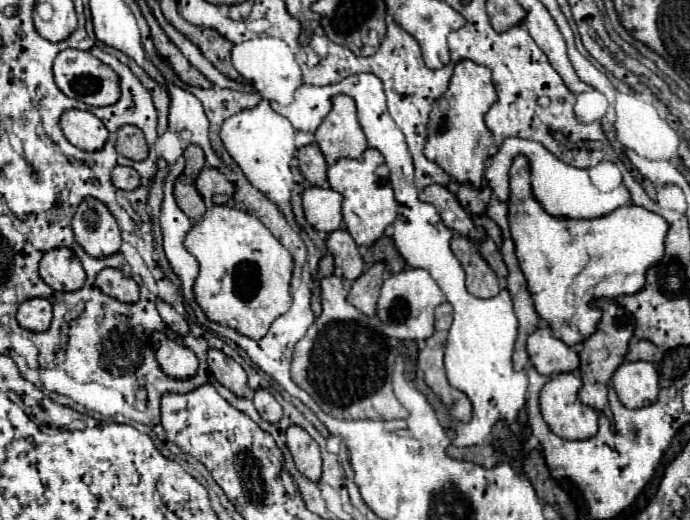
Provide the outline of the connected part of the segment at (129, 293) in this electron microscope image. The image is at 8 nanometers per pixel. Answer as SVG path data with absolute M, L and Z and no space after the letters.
M102 269L96 277L96 287L124 303L136 303L140 299L138 283L132 277L124 277L120 269Z

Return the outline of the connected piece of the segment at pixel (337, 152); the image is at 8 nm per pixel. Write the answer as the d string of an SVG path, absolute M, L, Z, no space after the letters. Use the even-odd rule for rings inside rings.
M334 97L332 111L316 129L316 143L324 153L328 165L336 163L342 157L362 157L362 153L368 149L368 143L356 119L356 105L352 97Z

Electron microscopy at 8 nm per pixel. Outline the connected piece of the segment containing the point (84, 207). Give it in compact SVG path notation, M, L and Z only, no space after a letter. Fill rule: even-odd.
M94 197L82 199L72 217L72 229L76 241L92 257L108 257L120 251L122 237L118 223L108 207Z

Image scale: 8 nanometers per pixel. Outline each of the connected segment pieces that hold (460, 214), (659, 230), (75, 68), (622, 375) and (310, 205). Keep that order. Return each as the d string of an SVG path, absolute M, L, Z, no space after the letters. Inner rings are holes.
M430 185L420 193L420 199L426 201L426 203L432 203L438 209L444 225L450 227L452 231L466 235L466 237L472 233L474 221L470 219L466 209L462 209L456 195L452 191L448 191L448 187Z
M518 155L510 167L508 203L510 203L508 205L510 233L516 243L516 257L528 281L528 289L532 293L536 311L544 321L548 321L554 337L570 347L582 343L594 333L600 321L600 309L592 307L594 299L600 297L616 299L620 295L634 295L642 291L642 285L646 283L646 271L664 259L664 239L666 239L666 229L670 229L670 225L666 225L666 219L660 217L658 213L652 213L638 205L624 205L596 219L568 219L568 217L548 215L532 193L530 163L524 155Z
M80 49L60 51L56 61L54 61L54 79L56 79L56 85L60 87L60 91L64 95L68 95L76 101L82 101L90 107L114 105L120 99L120 79L118 79L118 75L88 51L80 51Z
M626 361L622 363L614 377L612 385L620 397L620 401L628 409L646 407L658 399L658 371L648 361Z
M308 187L302 195L304 215L316 231L332 233L342 225L342 195L330 187Z

